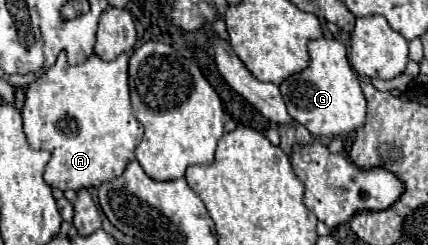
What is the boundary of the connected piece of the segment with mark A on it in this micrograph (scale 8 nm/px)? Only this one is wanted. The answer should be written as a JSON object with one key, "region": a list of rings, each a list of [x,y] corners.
{"region":[[[60,53],[56,65],[40,75],[26,89],[26,103],[22,109],[24,133],[32,149],[44,149],[52,157],[44,171],[44,181],[50,187],[58,187],[62,191],[80,191],[90,187],[100,187],[116,177],[120,177],[130,161],[134,161],[134,149],[144,135],[144,127],[136,121],[130,107],[130,91],[128,91],[128,55],[120,55],[114,61],[102,61],[96,55],[90,55],[82,65],[70,65],[66,55]]]}

